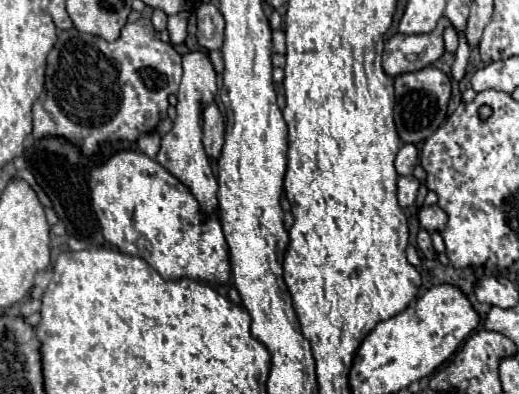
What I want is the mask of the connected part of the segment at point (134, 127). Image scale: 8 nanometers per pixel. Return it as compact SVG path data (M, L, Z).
M140 17L136 23L126 23L120 37L114 43L106 43L102 37L68 29L58 33L58 41L48 55L46 65L46 101L44 109L54 121L54 135L68 139L86 157L94 155L106 141L136 141L142 133L156 129L158 121L166 117L168 97L178 91L182 77L182 57L178 51L160 41L148 17Z

